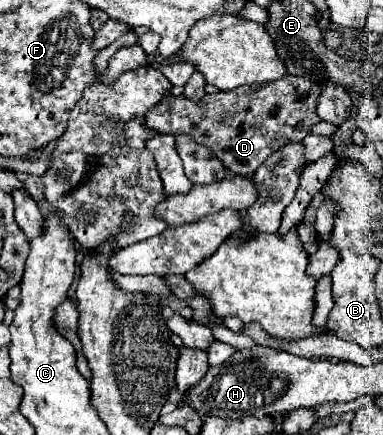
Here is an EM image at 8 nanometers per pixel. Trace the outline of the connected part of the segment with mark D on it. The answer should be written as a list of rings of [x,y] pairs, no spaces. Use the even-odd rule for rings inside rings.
[[[285,75],[279,81],[259,85],[259,89],[243,85],[233,91],[205,95],[201,103],[171,95],[147,113],[147,127],[159,133],[187,133],[197,143],[209,147],[233,173],[249,175],[271,153],[291,141],[301,141],[309,133],[309,127],[319,123],[319,115],[315,113],[319,93],[321,85],[317,81]]]

